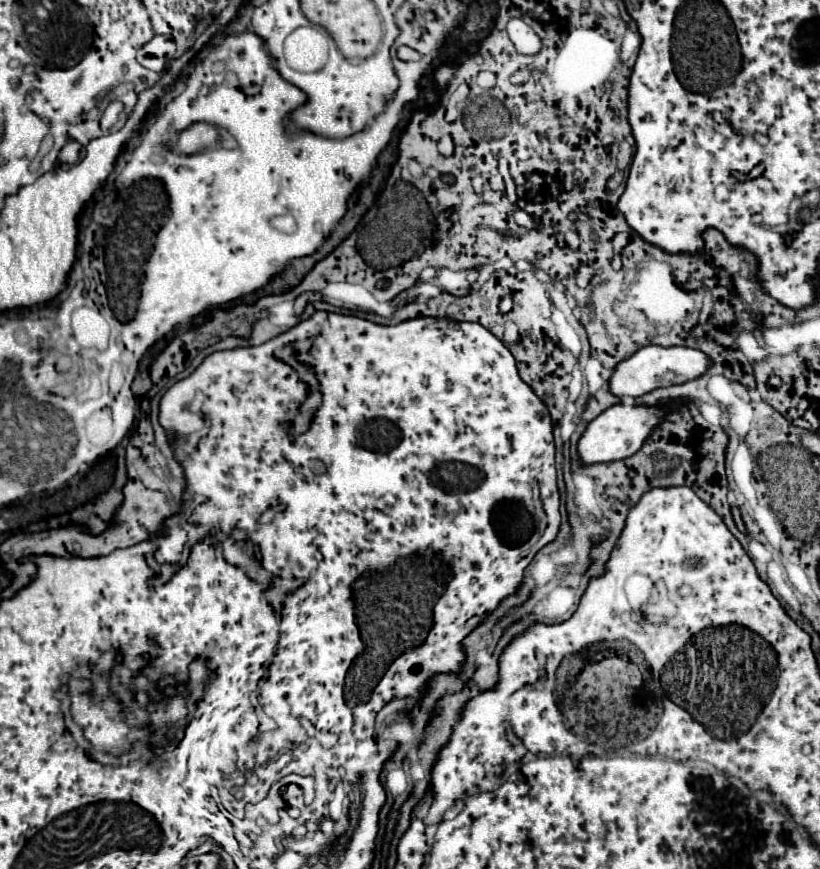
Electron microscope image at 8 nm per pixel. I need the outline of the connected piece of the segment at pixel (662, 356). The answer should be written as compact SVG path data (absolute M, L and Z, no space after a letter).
M645 346L641 350L637 350L633 356L629 356L627 360L619 362L617 368L613 370L611 378L609 378L609 392L617 398L639 398L655 388L661 386L669 386L669 384L683 384L689 382L693 378L699 378L701 374L705 374L707 366L711 364L711 360L697 348L689 348L689 346Z

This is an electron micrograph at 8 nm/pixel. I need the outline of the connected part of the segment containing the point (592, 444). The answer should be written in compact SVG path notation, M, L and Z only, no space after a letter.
M615 404L601 412L591 424L585 428L583 436L577 442L577 454L579 460L585 466L591 464L601 464L601 462L613 462L613 460L623 460L633 456L643 442L649 438L651 428L657 426L663 416L669 412L669 408L659 408L659 406L635 406L635 404Z

